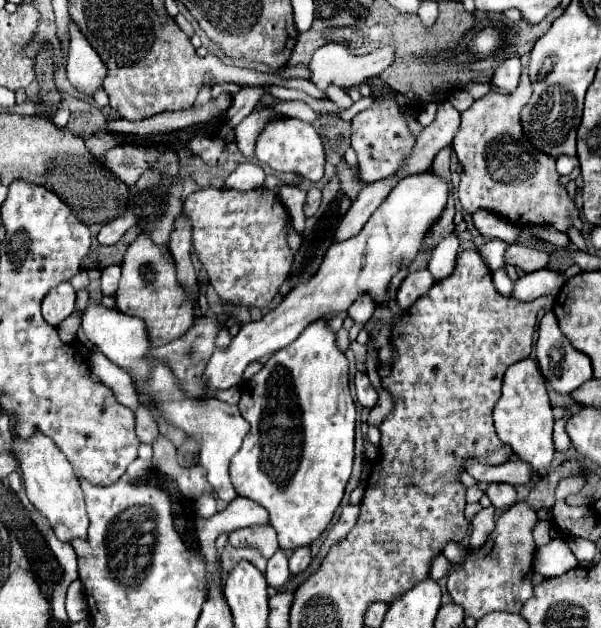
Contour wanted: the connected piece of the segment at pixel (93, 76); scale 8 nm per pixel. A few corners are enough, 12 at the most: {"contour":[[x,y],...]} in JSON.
{"contour":[[70,23],[68,81],[94,95],[106,65]]}

